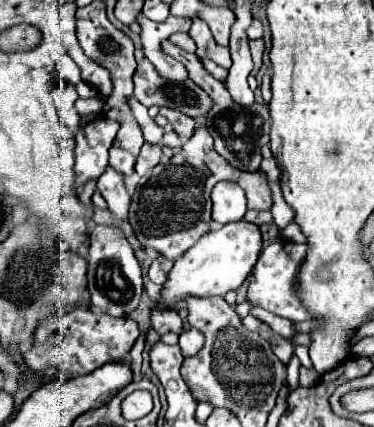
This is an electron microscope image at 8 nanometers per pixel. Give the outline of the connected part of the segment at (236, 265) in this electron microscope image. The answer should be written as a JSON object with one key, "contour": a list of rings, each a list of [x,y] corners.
{"contour":[[[246,220],[230,222],[220,230],[206,232],[182,258],[178,258],[168,272],[168,280],[162,286],[158,308],[170,310],[176,302],[186,300],[186,296],[224,296],[230,290],[238,290],[246,280],[248,272],[254,268],[262,248],[262,236],[256,224]]]}

